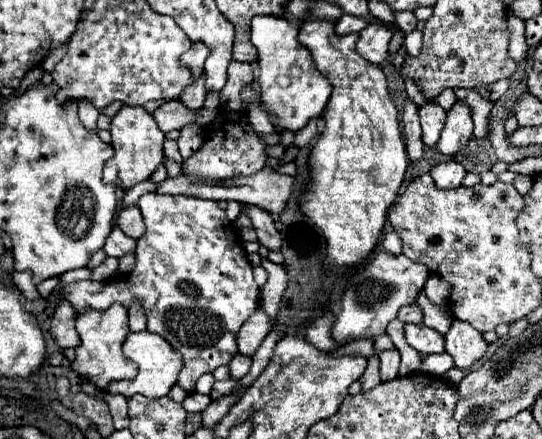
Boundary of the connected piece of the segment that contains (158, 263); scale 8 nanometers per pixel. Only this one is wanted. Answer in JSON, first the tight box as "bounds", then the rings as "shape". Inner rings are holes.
{"bounds":[60,192,260,392],"shape":[[[152,192],[140,198],[138,208],[142,210],[146,232],[142,238],[138,238],[136,268],[116,280],[72,282],[62,290],[60,296],[68,298],[76,312],[82,312],[88,306],[104,310],[114,302],[130,306],[134,300],[140,300],[146,308],[148,330],[166,338],[182,354],[184,366],[178,376],[178,386],[182,386],[186,392],[192,392],[196,380],[202,374],[230,364],[230,360],[238,354],[238,330],[258,310],[260,288],[252,278],[252,266],[246,258],[246,252],[242,250],[242,242],[240,238],[236,240],[234,224],[226,218],[224,210],[220,210],[216,202]]]}

